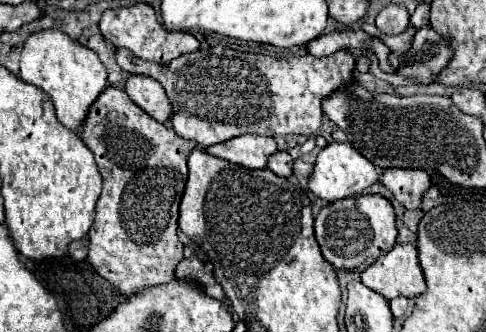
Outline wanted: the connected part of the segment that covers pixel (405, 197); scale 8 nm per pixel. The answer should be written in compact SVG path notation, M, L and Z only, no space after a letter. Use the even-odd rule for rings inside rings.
M386 169L382 173L382 183L406 209L420 207L424 191L432 185L430 175L420 169Z

